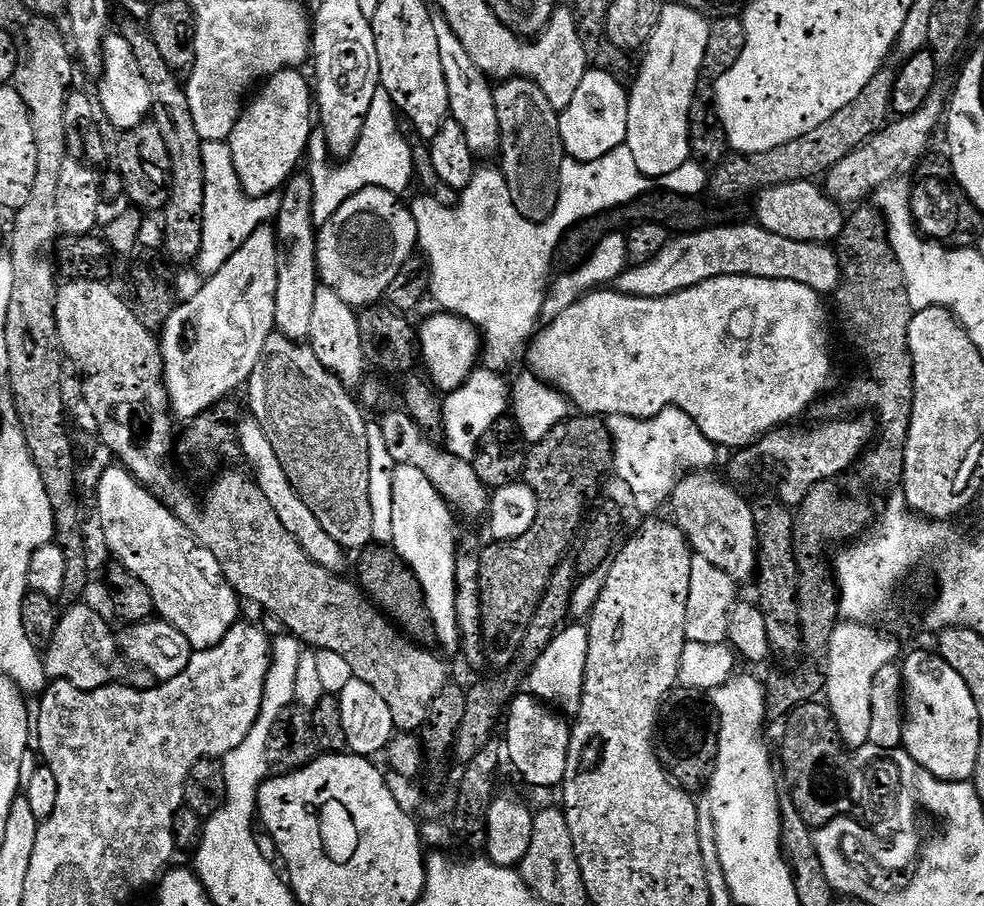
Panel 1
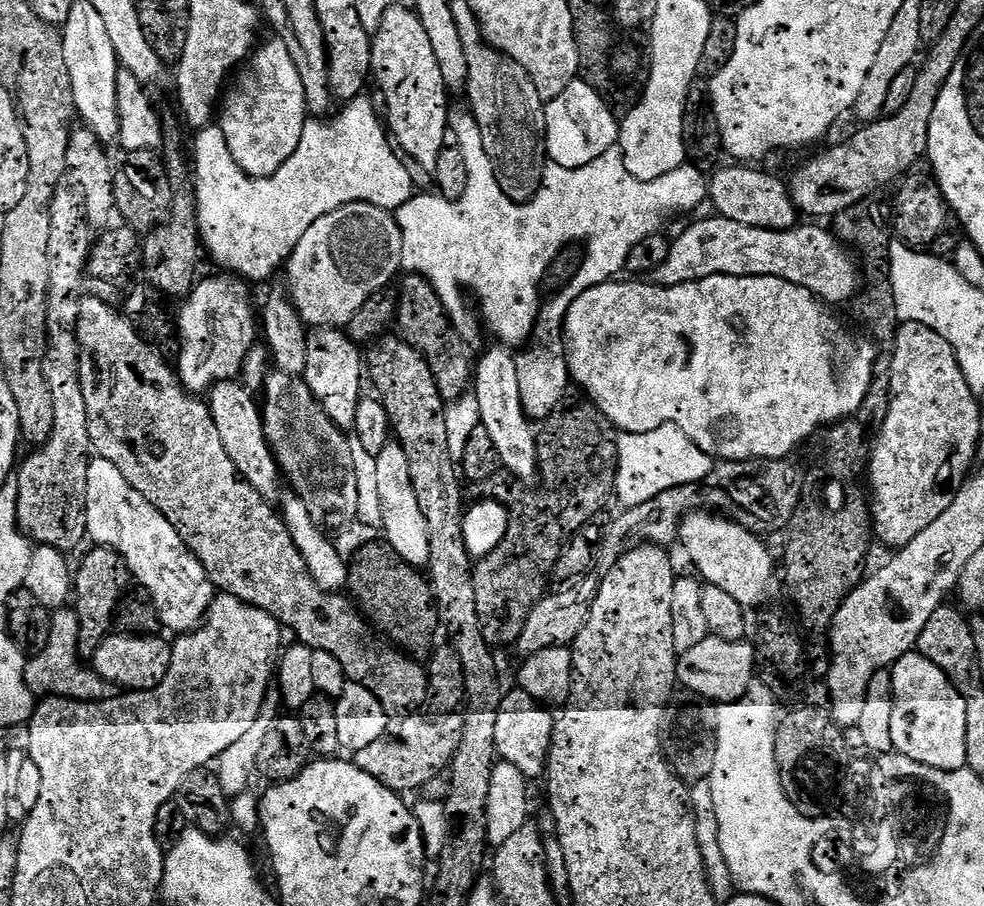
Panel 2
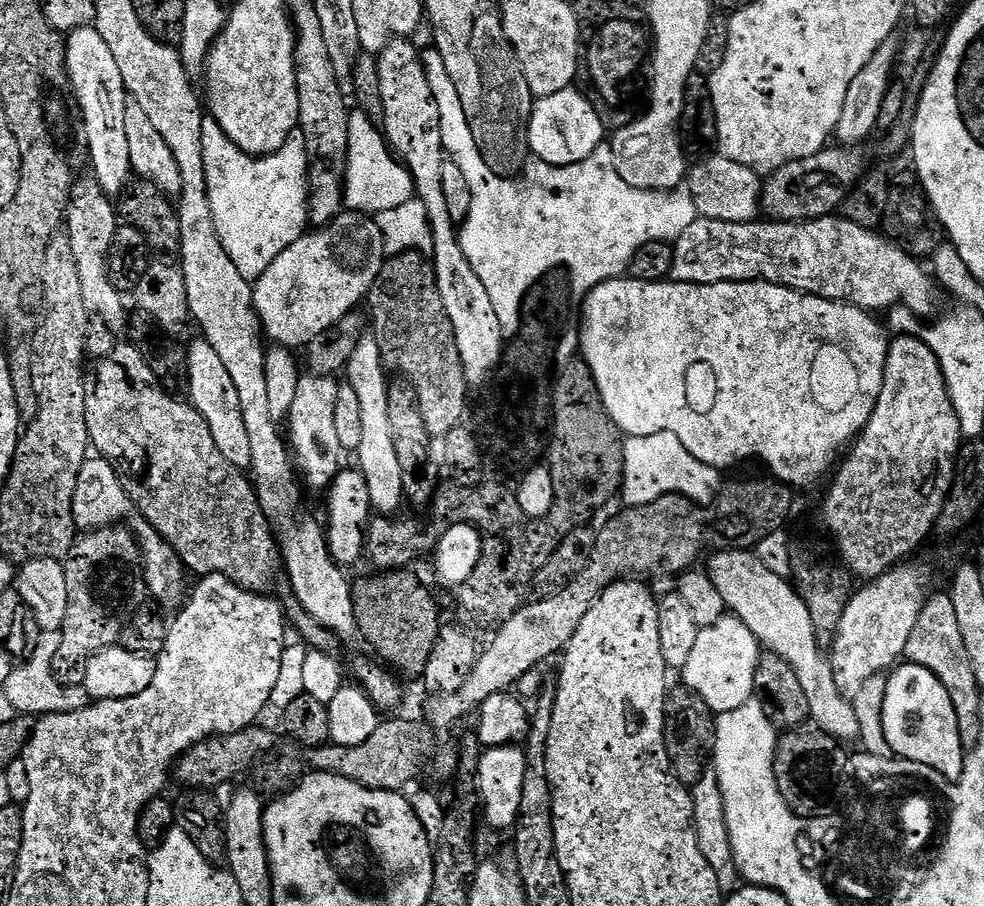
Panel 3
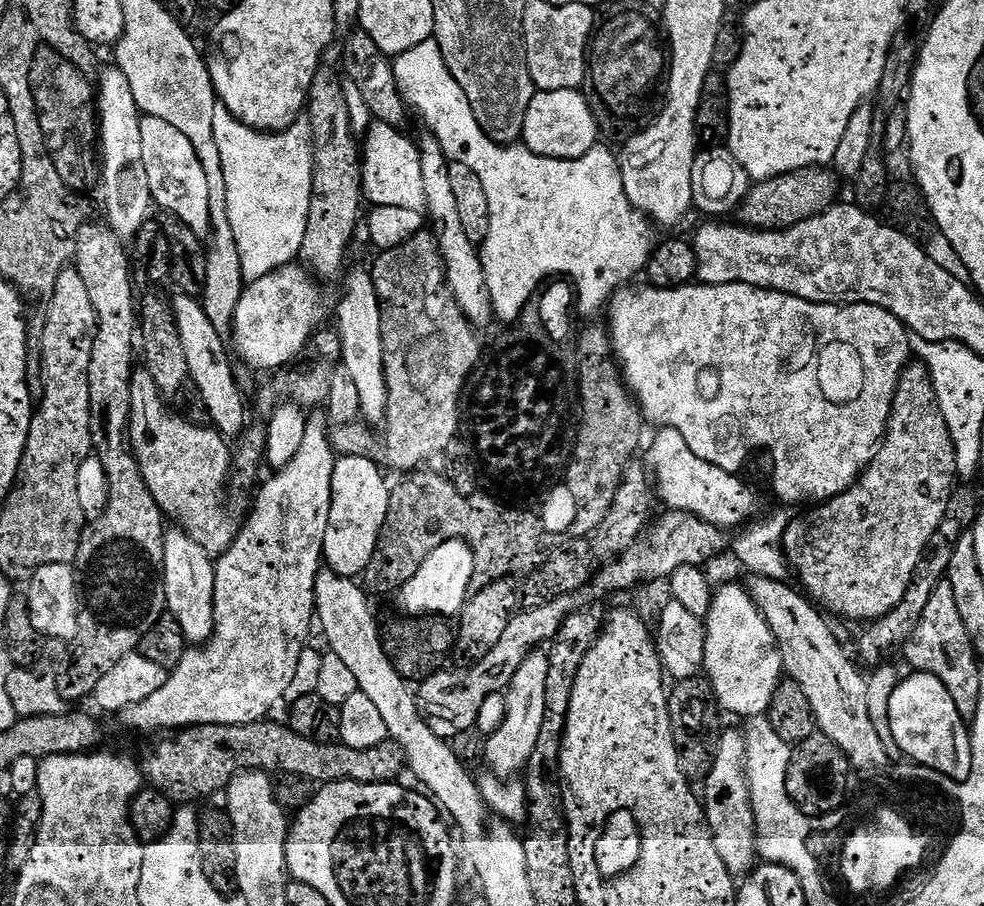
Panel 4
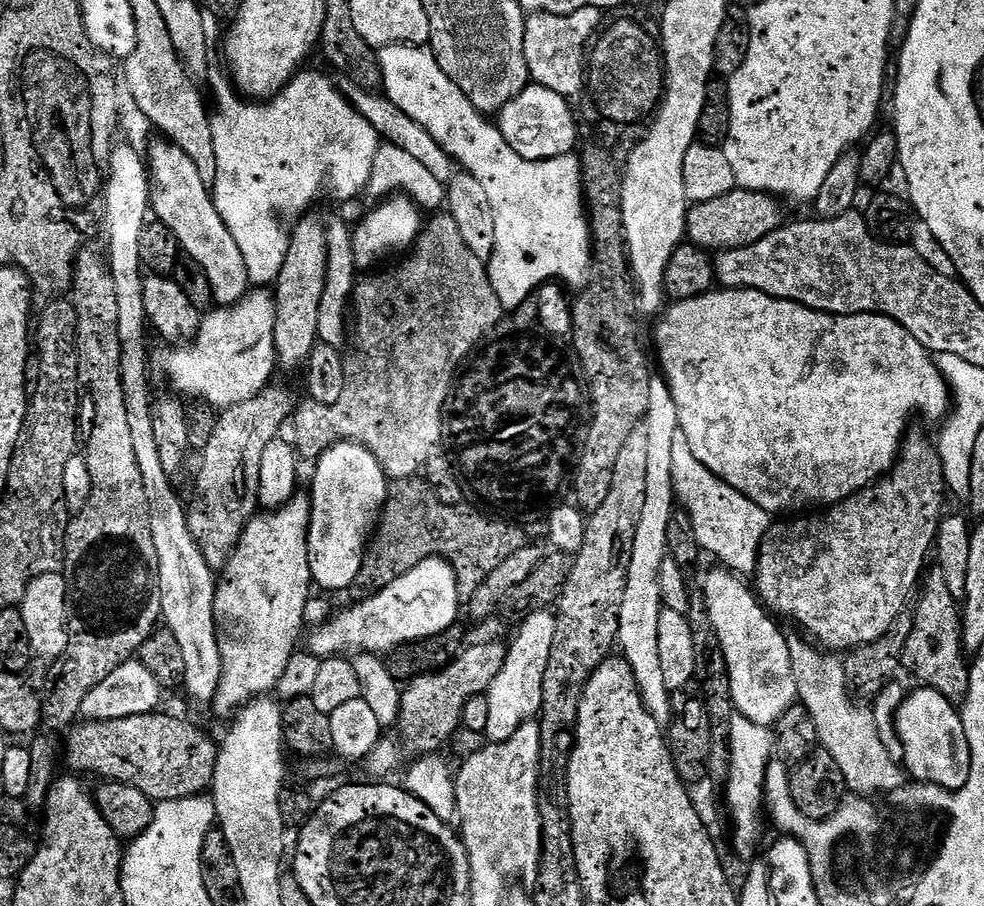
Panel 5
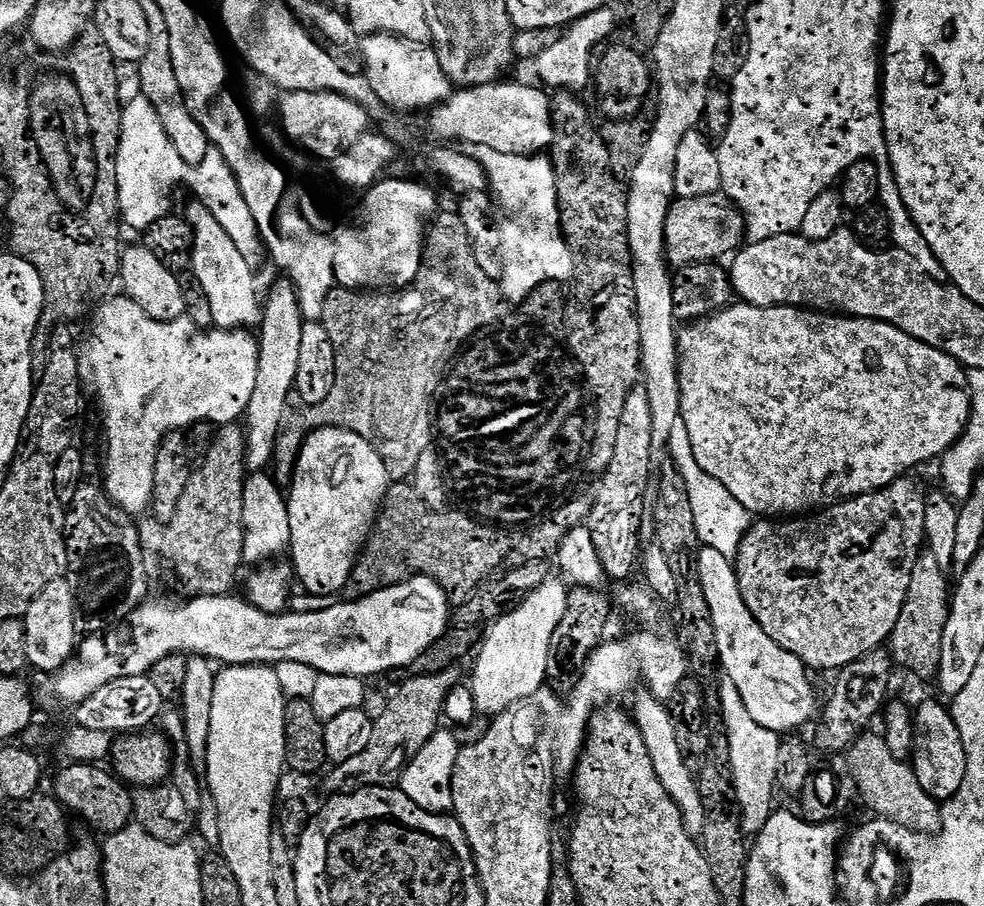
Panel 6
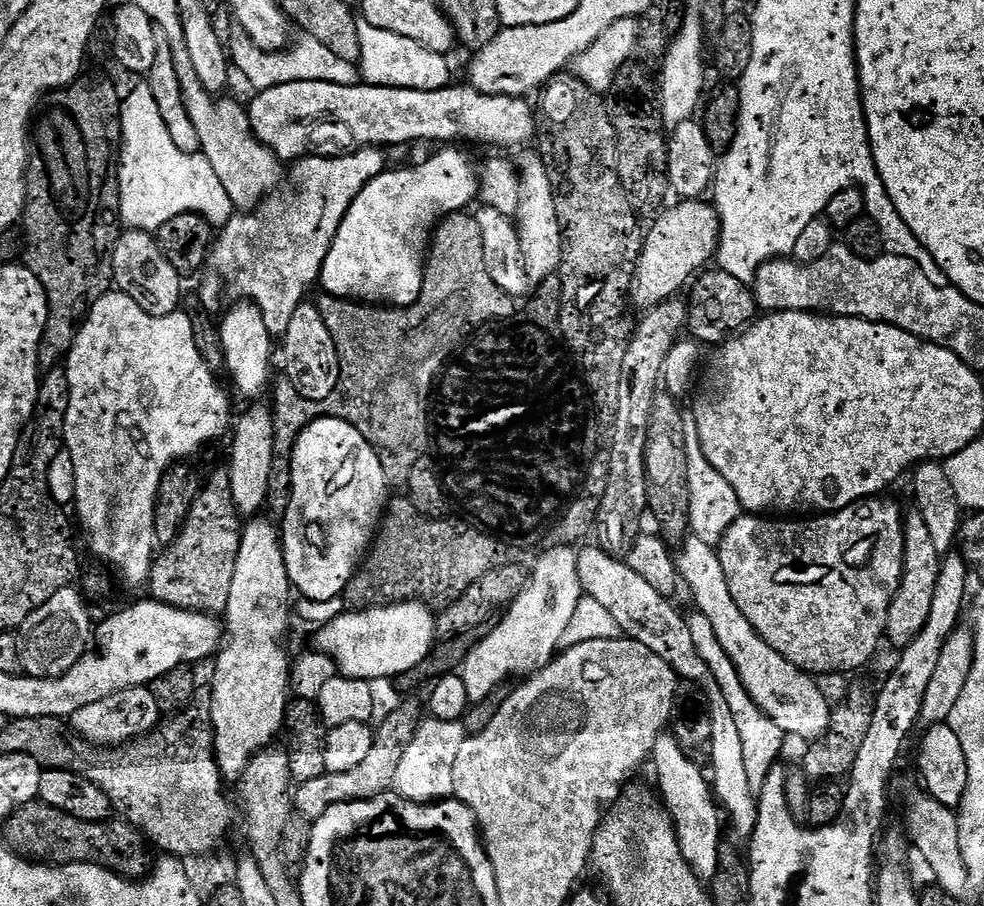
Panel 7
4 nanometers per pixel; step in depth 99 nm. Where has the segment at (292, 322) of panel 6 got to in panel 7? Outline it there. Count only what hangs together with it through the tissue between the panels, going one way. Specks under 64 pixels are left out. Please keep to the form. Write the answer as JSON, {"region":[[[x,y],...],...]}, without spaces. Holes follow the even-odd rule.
{"region":[[[256,404],[240,421],[235,421],[231,429],[232,457],[228,460],[226,471],[230,478],[230,490],[234,506],[241,517],[252,518],[265,507],[267,486],[270,481],[271,462],[274,460],[274,426],[271,407]]]}

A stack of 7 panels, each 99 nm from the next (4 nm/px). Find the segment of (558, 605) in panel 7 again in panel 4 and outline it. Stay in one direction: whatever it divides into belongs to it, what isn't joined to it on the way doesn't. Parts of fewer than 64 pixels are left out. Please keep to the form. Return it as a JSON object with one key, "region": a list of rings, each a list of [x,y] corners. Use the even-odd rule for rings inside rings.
{"region":[[[544,650],[529,652],[503,693],[504,721],[491,732],[484,744],[484,760],[500,776],[523,773],[530,754],[534,754],[534,740],[542,731],[542,714],[546,710],[546,670],[548,653]]]}

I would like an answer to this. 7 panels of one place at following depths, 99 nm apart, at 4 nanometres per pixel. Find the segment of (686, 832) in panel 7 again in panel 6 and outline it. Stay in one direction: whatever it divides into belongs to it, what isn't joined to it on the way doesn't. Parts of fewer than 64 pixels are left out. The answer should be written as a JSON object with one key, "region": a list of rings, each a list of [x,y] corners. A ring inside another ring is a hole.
{"region":[[[647,690],[640,691],[635,693],[637,696],[634,719],[642,734],[642,740],[646,742],[646,750],[650,750],[650,762],[654,762],[654,772],[658,774],[658,780],[662,782],[662,786],[666,786],[666,794],[670,794],[670,798],[674,798],[674,802],[682,814],[682,822],[686,826],[686,830],[691,832],[693,837],[703,837],[704,823],[708,812],[704,808],[704,799],[700,797],[697,777],[684,765],[684,755],[682,750],[678,750],[678,734],[674,734],[674,722],[669,705],[665,701],[656,699]]]}

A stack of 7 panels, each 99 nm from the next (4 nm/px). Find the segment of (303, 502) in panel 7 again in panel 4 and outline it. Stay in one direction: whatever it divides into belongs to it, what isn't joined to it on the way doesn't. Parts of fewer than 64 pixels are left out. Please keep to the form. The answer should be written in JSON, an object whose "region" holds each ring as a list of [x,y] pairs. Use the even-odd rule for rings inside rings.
{"region":[[[343,456],[332,470],[332,505],[322,537],[322,560],[327,571],[347,578],[359,577],[374,554],[388,509],[389,485],[368,456]]]}

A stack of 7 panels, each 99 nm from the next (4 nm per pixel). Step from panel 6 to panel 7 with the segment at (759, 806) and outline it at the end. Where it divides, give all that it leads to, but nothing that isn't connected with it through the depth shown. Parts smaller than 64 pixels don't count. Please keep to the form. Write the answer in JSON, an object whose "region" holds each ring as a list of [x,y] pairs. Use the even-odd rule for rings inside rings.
{"region":[[[701,614],[693,615],[687,617],[687,622],[690,632],[693,634],[694,646],[699,650],[706,665],[713,671],[718,680],[718,685],[721,686],[722,692],[730,704],[735,725],[738,726],[739,737],[742,738],[743,761],[746,762],[747,781],[750,782],[752,789],[758,790],[766,782],[770,770],[777,767],[779,760],[776,759],[779,758],[780,751],[784,748],[786,734],[752,701],[748,691],[742,686],[738,670],[730,662],[727,654],[723,652],[722,646],[719,645],[718,638],[715,637],[714,627]]]}

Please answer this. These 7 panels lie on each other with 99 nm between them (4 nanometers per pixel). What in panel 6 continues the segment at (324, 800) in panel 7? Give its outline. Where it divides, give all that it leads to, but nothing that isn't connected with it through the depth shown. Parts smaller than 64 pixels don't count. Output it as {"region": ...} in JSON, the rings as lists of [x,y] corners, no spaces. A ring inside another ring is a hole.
{"region":[[[452,665],[444,671],[434,675],[420,675],[408,679],[404,684],[399,685],[396,694],[389,700],[383,708],[380,716],[373,719],[369,745],[362,750],[357,757],[350,758],[349,761],[335,765],[323,777],[324,786],[329,791],[329,795],[348,795],[352,792],[360,792],[366,788],[391,787],[395,785],[404,772],[408,762],[422,750],[422,746],[439,731],[445,700],[449,696],[449,691],[456,688],[462,682],[460,676],[461,669],[457,665]]]}

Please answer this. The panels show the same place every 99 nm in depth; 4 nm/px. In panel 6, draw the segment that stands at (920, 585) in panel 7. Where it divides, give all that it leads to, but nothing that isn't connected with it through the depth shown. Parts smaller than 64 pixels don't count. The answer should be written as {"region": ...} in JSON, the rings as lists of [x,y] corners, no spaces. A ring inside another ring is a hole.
{"region":[[[921,551],[918,562],[914,562],[914,574],[910,574],[910,590],[906,590],[906,602],[902,614],[890,637],[890,652],[895,663],[904,666],[922,680],[933,681],[940,669],[942,636],[946,630],[946,618],[950,603],[949,573],[930,551]]]}

